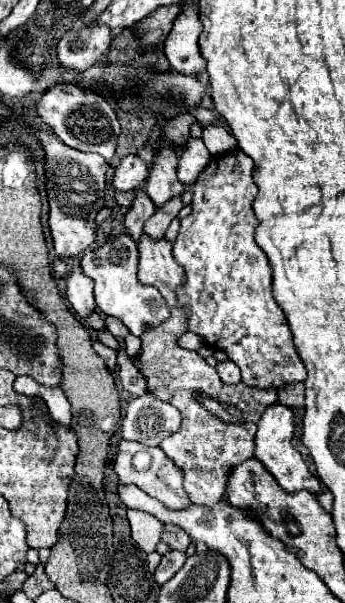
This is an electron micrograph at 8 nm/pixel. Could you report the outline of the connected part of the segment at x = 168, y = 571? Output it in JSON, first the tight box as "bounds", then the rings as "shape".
{"bounds":[154,550,186,586],"shape":[[[172,550],[172,552],[164,554],[160,566],[158,566],[156,572],[154,572],[154,580],[162,586],[164,582],[168,582],[168,580],[170,580],[170,578],[180,570],[180,566],[184,564],[184,560],[186,560],[186,552]]]}

